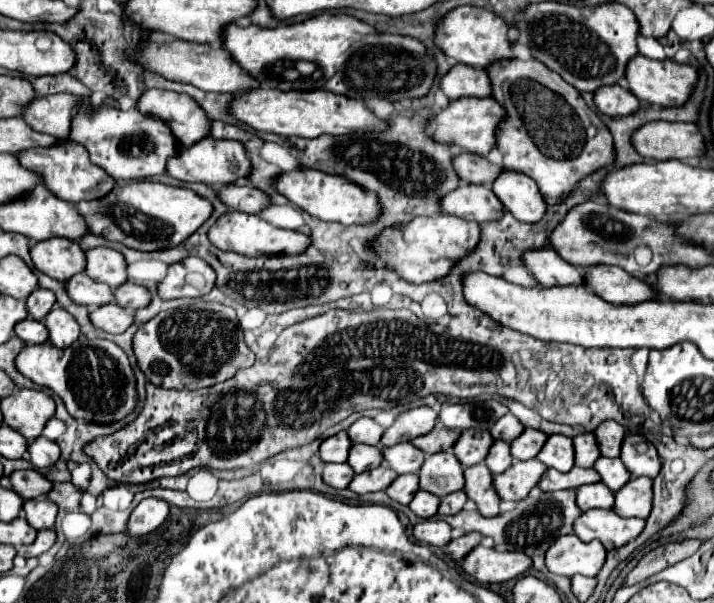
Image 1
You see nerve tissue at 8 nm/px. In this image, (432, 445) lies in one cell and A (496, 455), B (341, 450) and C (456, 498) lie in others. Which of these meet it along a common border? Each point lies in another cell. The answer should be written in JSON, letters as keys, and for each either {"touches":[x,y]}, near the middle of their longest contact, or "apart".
{"A":"apart","B":"apart","C":"apart"}

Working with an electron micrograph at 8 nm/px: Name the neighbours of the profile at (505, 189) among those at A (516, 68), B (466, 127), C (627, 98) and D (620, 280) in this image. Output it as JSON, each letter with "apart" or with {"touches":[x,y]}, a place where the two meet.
{"A":{"touches":[530,178]},"B":"apart","C":"apart","D":"apart"}

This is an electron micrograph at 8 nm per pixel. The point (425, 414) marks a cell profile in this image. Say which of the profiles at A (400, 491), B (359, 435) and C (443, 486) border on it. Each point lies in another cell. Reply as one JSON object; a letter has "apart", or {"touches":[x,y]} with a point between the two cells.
{"A":"apart","B":{"touches":[380,437]},"C":"apart"}

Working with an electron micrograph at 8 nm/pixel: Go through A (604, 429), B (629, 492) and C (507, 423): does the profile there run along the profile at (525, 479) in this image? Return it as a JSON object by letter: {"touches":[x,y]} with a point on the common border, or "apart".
{"A":"apart","B":"apart","C":"apart"}

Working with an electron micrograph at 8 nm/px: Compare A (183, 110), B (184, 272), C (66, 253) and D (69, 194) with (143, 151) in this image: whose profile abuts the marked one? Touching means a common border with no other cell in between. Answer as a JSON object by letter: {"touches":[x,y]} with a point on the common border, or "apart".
{"A":{"touches":[159,120]},"B":"apart","C":"apart","D":{"touches":[93,162]}}

